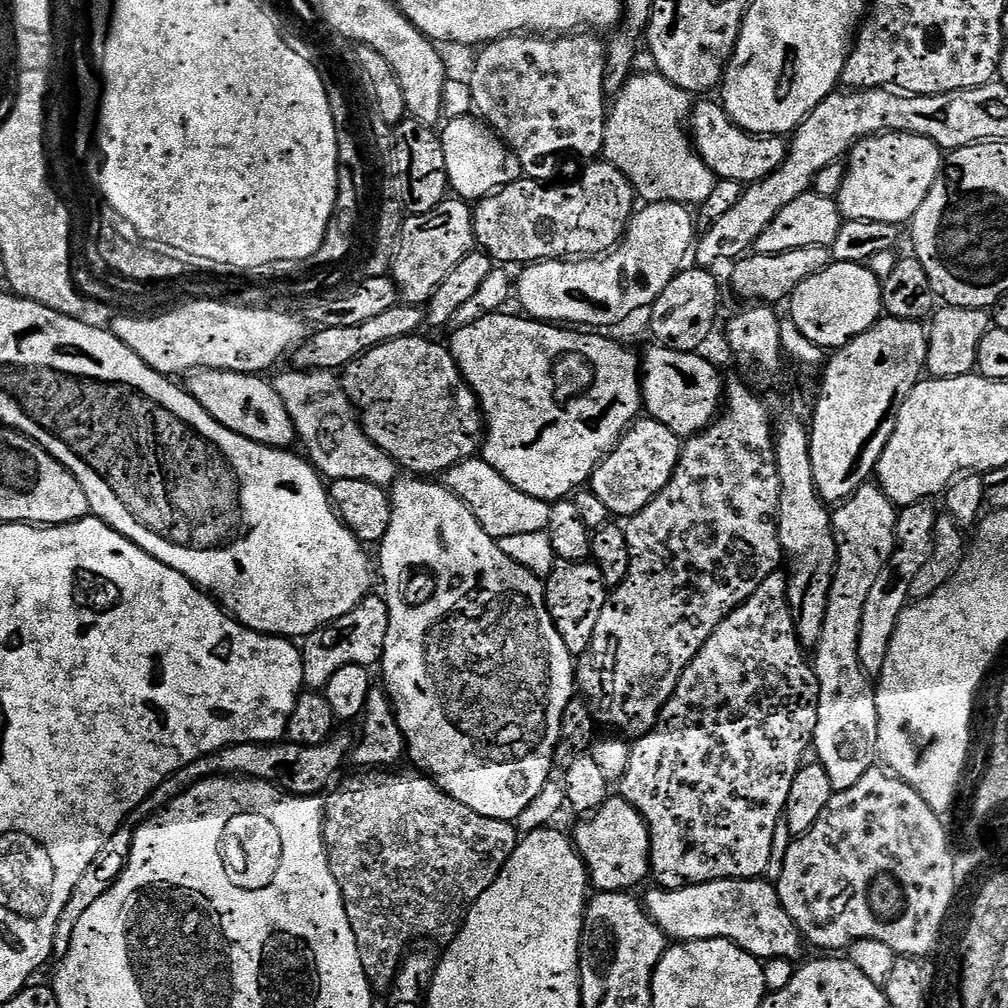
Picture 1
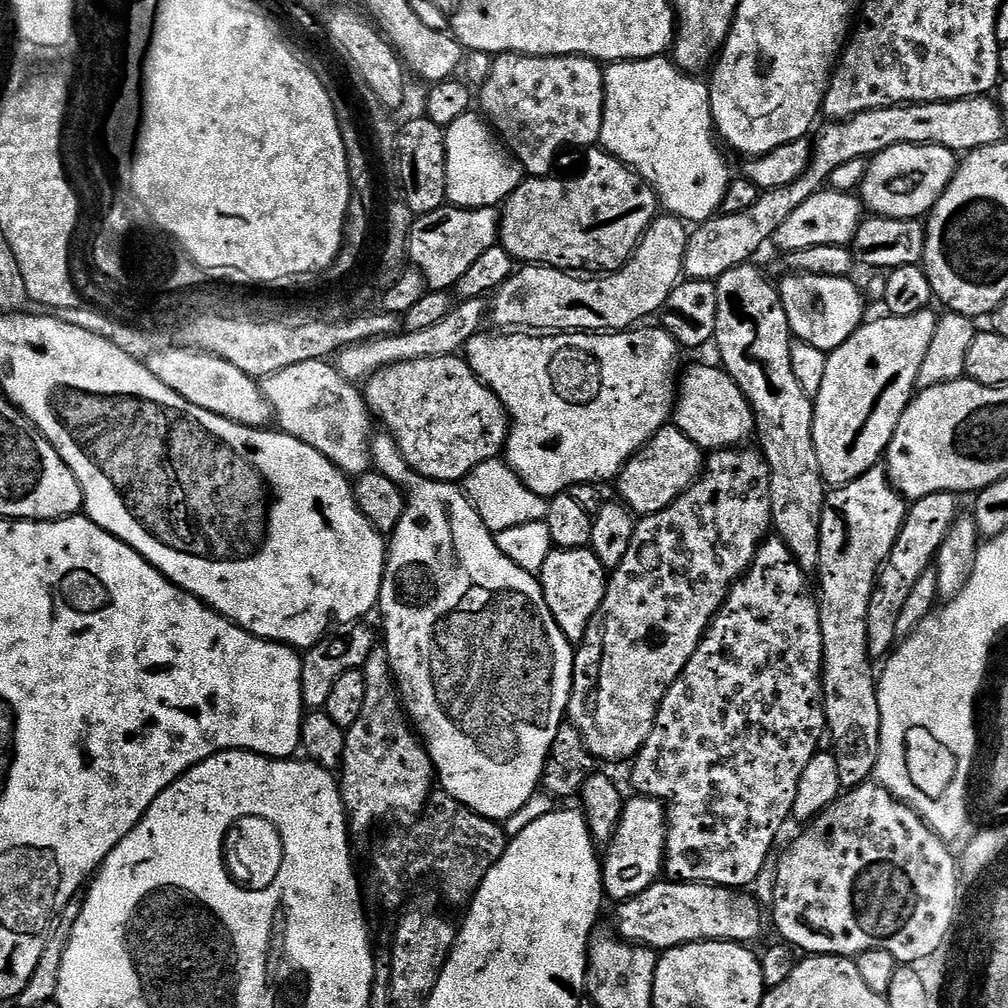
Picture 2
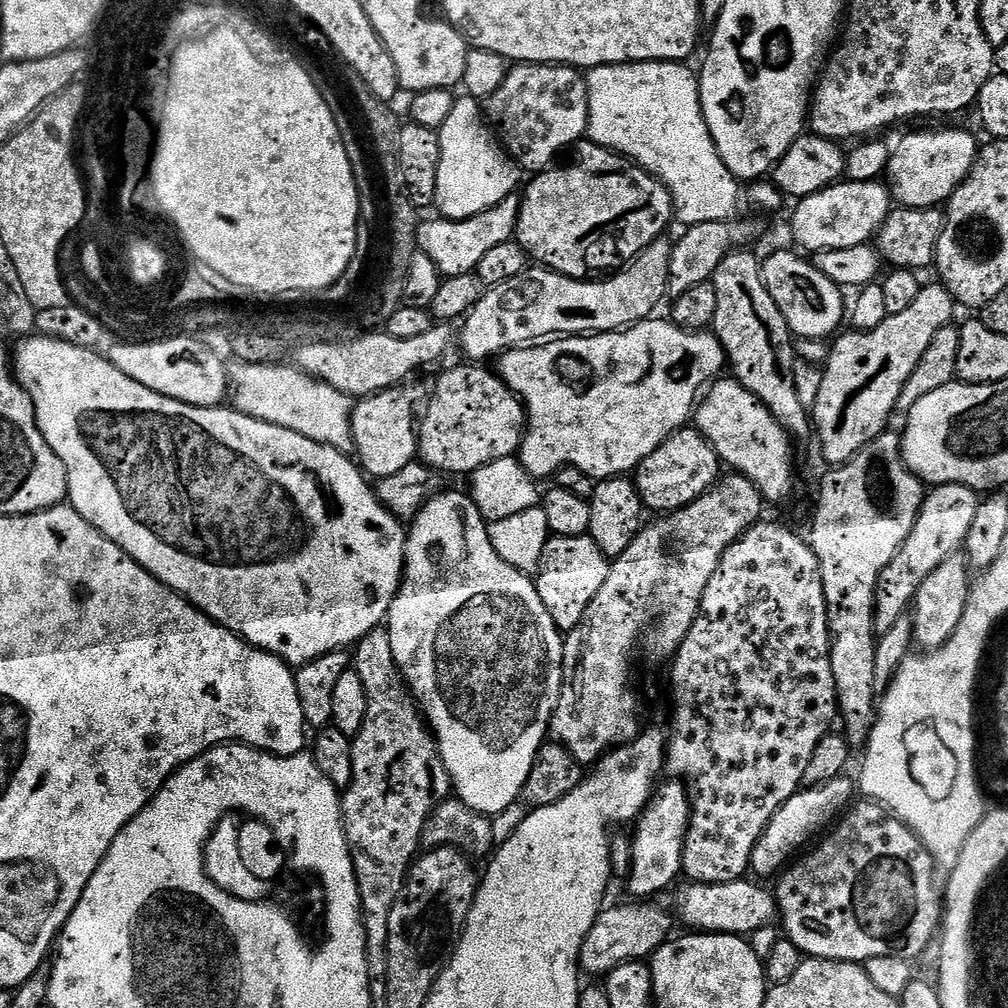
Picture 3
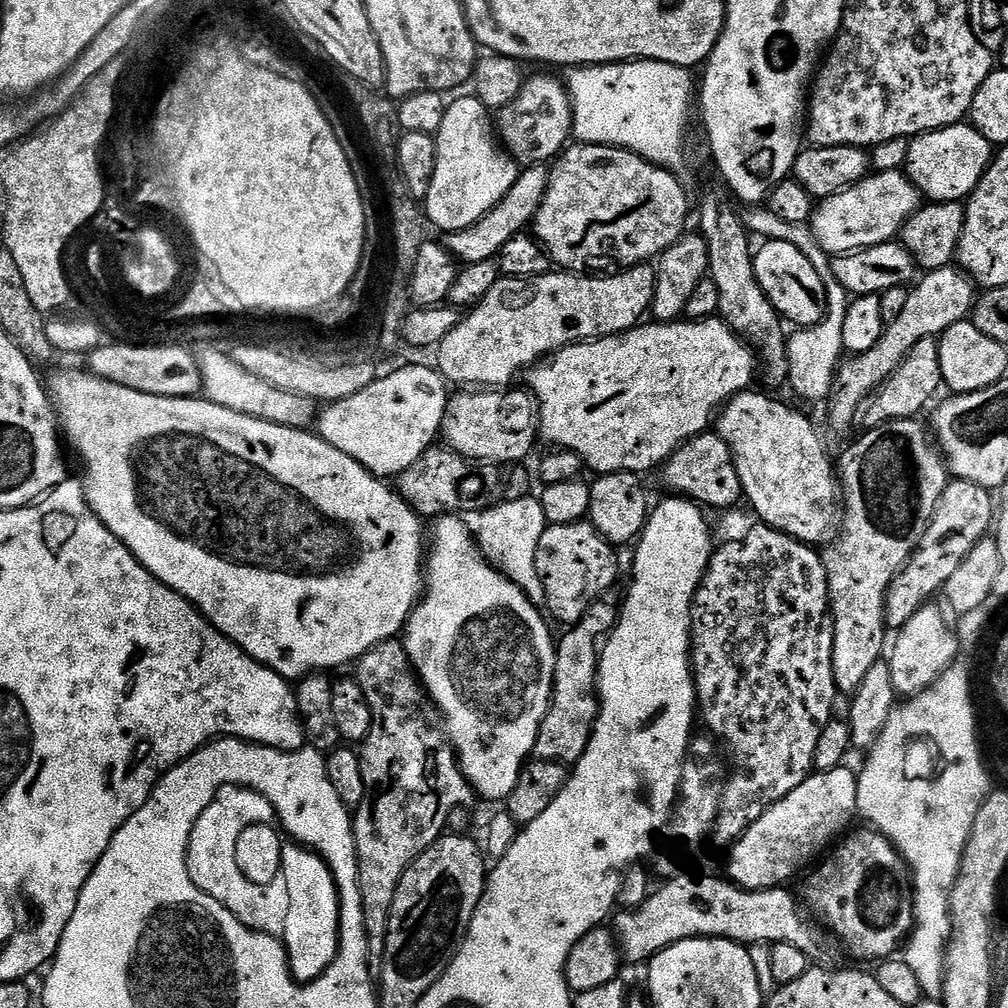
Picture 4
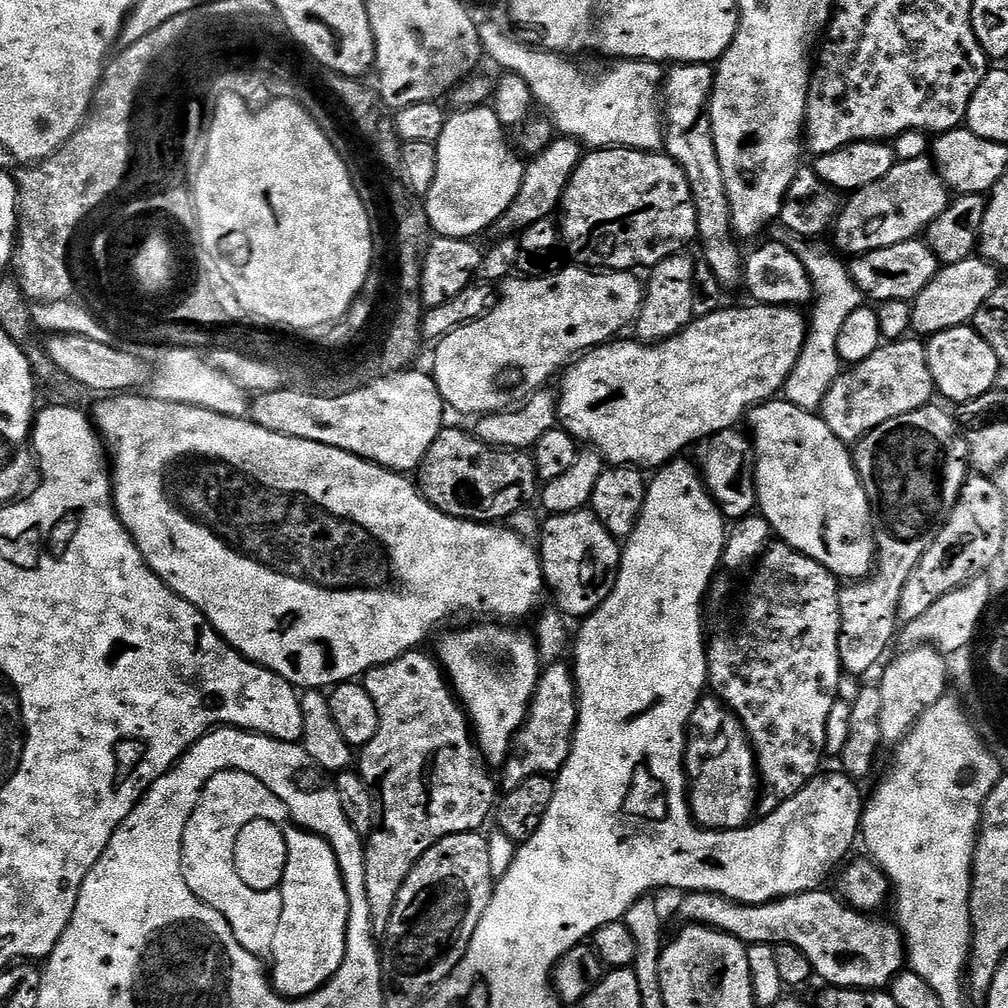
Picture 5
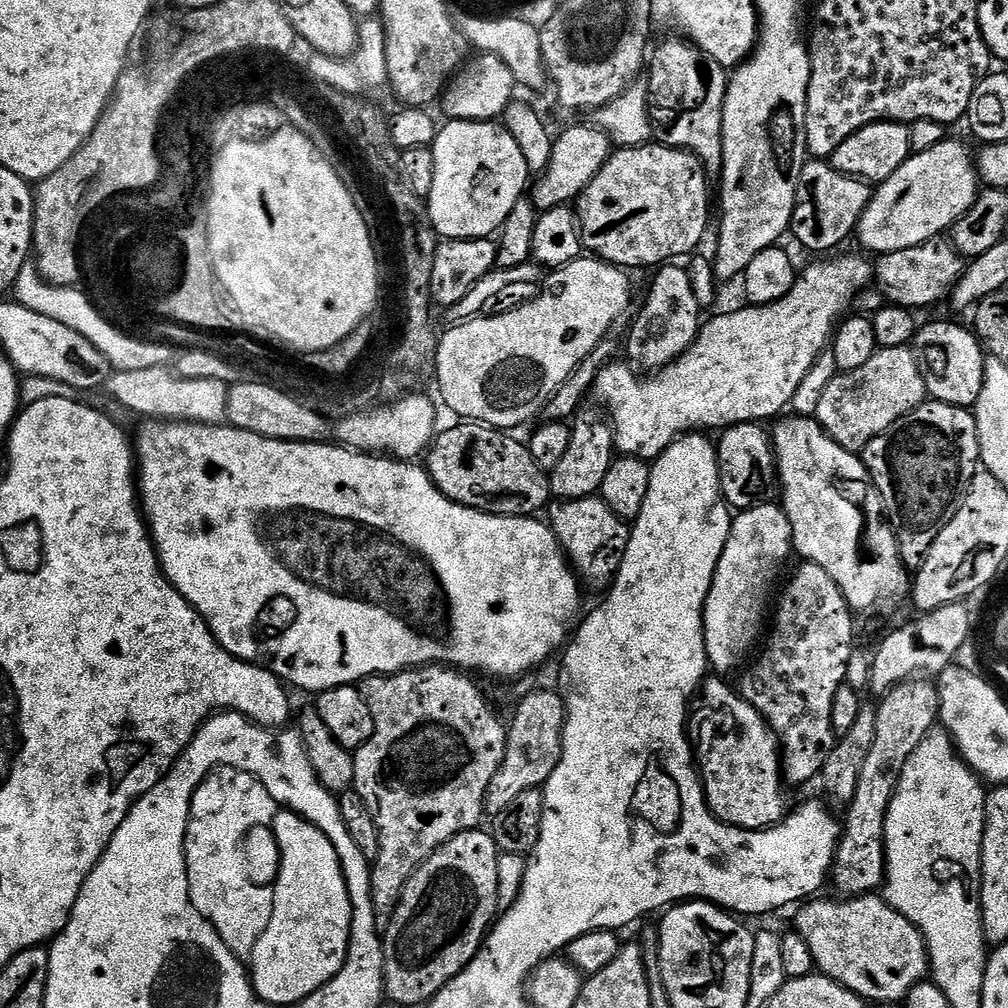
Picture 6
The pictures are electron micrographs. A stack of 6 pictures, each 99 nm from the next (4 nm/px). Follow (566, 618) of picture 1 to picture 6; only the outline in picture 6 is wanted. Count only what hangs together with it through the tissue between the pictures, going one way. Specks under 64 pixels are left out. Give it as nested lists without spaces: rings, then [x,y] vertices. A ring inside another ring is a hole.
[[[599,495],[578,498],[577,500],[556,500],[546,508],[546,523],[556,535],[572,565],[581,585],[592,592],[603,593],[616,579],[616,571],[620,568],[622,558],[626,554],[626,546],[630,528],[625,521],[614,514]]]

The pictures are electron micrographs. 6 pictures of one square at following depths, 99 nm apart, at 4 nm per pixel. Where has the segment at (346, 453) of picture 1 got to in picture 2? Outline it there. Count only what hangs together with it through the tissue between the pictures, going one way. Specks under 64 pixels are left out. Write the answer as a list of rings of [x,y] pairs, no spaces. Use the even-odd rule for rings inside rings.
[[[311,360],[286,366],[286,370],[263,377],[262,387],[279,431],[314,446],[349,477],[361,476],[372,468],[369,406],[363,391],[353,381],[342,378],[333,363]]]

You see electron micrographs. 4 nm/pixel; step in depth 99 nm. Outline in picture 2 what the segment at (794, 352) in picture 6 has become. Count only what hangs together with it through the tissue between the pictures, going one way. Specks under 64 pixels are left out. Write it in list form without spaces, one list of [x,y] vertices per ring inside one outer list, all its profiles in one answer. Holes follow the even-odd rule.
[[[636,326],[631,330],[608,330],[603,334],[593,334],[591,332],[564,332],[563,334],[525,334],[520,330],[512,330],[507,334],[501,334],[499,331],[491,330],[492,332],[487,332],[487,330],[481,330],[476,333],[476,335],[470,338],[470,342],[466,346],[466,359],[468,364],[472,368],[472,372],[482,381],[484,385],[489,388],[495,396],[499,398],[502,402],[502,406],[508,411],[508,418],[510,421],[510,427],[508,430],[508,442],[506,445],[506,463],[515,470],[515,472],[520,476],[521,482],[527,486],[530,490],[534,490],[534,494],[543,496],[545,498],[551,498],[564,493],[567,493],[571,489],[573,484],[596,484],[601,482],[600,480],[608,480],[608,482],[615,481],[616,477],[620,475],[620,472],[624,468],[624,464],[630,459],[633,454],[639,450],[639,448],[644,445],[649,438],[658,431],[658,429],[665,427],[669,423],[670,417],[674,412],[674,405],[676,402],[676,394],[678,391],[678,373],[681,371],[682,363],[680,364],[679,356],[682,355],[682,349],[677,340],[670,335],[669,332],[664,331],[663,328],[659,326],[653,326],[653,328],[640,328],[644,326]]]

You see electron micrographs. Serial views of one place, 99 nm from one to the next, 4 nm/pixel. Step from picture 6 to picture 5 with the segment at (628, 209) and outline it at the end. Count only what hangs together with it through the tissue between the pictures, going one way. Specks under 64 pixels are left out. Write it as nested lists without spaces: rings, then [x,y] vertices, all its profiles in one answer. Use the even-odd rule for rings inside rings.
[[[598,148],[583,153],[570,178],[570,182],[564,191],[564,199],[558,209],[558,227],[563,251],[573,265],[587,266],[592,270],[650,270],[658,262],[662,262],[668,256],[677,255],[688,243],[697,239],[696,211],[694,210],[694,198],[690,194],[690,182],[686,182],[686,174],[682,174],[682,166],[674,162],[663,151],[639,152],[636,148]]]

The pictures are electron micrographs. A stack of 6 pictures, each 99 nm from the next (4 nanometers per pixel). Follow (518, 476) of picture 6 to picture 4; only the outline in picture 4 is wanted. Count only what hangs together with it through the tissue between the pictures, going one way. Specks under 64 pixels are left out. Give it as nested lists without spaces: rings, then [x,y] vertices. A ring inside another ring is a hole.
[[[447,446],[423,449],[417,458],[409,459],[406,470],[395,477],[394,488],[421,518],[439,518],[449,514],[479,514],[491,508],[502,496],[501,469],[487,462],[473,462]]]

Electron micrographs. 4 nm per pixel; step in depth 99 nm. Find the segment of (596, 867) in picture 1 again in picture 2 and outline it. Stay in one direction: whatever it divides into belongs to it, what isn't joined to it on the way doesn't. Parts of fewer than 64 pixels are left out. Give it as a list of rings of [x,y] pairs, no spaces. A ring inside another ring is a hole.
[[[632,794],[625,799],[624,809],[616,824],[616,833],[606,845],[602,856],[604,891],[609,901],[627,902],[657,883],[664,866],[664,847],[668,837],[668,814],[653,796]]]

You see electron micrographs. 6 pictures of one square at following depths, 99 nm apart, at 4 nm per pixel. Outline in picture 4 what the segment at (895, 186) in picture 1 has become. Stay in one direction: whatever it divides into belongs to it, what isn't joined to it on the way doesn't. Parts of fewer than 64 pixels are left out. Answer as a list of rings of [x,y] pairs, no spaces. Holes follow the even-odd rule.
[[[961,122],[951,124],[945,128],[939,128],[933,132],[924,132],[921,136],[911,137],[908,146],[908,163],[906,175],[912,181],[912,185],[918,189],[925,201],[934,204],[949,204],[955,200],[964,202],[971,196],[978,186],[982,174],[986,174],[994,155],[994,146],[971,123]]]

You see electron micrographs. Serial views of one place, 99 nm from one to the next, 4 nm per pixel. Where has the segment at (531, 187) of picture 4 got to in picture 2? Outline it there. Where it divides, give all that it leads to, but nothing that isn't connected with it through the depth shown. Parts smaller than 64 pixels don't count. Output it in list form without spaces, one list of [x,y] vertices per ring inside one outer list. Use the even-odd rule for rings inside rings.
[[[445,206],[415,217],[408,232],[408,257],[411,267],[424,276],[425,285],[433,292],[455,289],[458,278],[474,266],[474,262],[486,250],[497,247],[500,235],[500,212],[496,208],[457,208]]]

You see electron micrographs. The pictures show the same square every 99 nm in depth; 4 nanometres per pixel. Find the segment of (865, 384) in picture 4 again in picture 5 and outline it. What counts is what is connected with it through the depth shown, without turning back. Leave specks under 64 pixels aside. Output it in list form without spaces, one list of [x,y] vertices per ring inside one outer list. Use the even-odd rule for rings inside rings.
[[[983,258],[943,265],[930,282],[930,286],[926,286],[926,290],[922,290],[922,294],[918,294],[916,299],[911,301],[912,332],[917,337],[927,338],[942,330],[971,325],[982,302],[986,302],[986,298],[994,294],[1001,282],[1001,269]]]

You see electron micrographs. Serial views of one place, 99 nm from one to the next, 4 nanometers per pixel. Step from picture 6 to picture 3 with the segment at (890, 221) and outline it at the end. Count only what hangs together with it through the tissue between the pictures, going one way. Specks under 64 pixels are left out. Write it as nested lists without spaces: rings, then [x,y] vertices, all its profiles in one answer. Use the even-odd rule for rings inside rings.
[[[848,180],[803,197],[797,204],[800,205],[792,216],[792,236],[813,253],[821,252],[823,248],[849,248],[869,243],[892,211],[894,197],[887,183]]]

